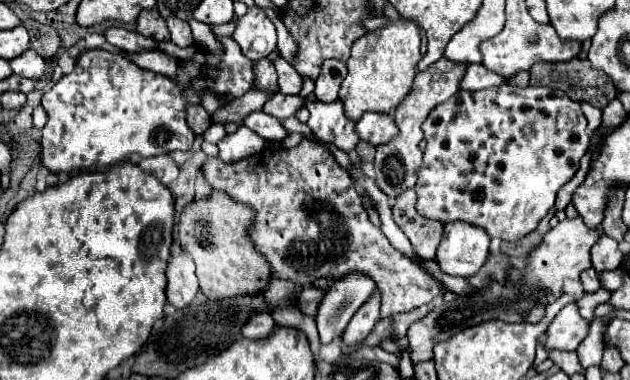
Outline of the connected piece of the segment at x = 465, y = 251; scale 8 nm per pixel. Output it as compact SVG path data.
M463 221L445 225L441 245L437 247L437 265L453 277L475 275L489 257L489 237L483 229L473 229Z

